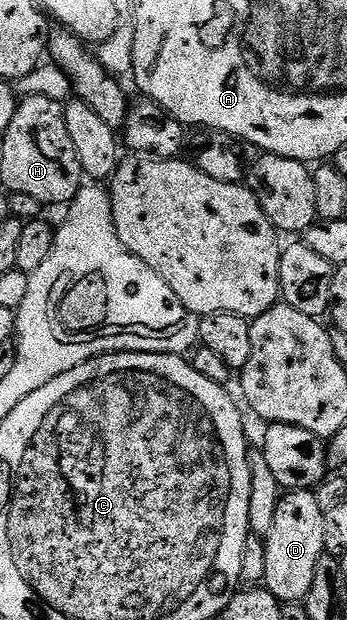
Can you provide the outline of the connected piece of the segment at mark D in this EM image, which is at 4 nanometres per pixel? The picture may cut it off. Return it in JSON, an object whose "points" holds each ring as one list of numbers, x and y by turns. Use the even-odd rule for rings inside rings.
{"points":[[291,490,283,493,276,508,272,532,264,536,264,588,283,604,305,603,312,582,316,580,316,564,326,553,326,510,314,490]]}

